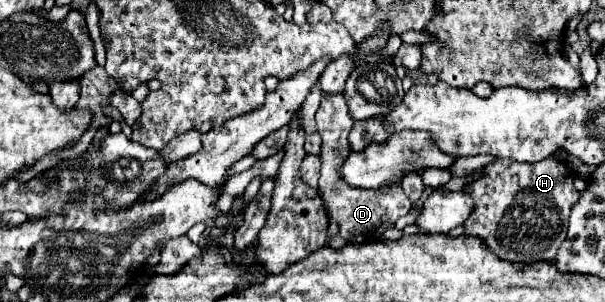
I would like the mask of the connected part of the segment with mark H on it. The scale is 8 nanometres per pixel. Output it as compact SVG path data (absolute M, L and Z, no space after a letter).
M553 156L533 164L495 158L483 168L481 178L463 188L475 202L471 216L463 224L465 234L483 238L499 258L511 262L553 260L565 242L571 206L581 196L573 184L573 176L567 162L555 160Z

